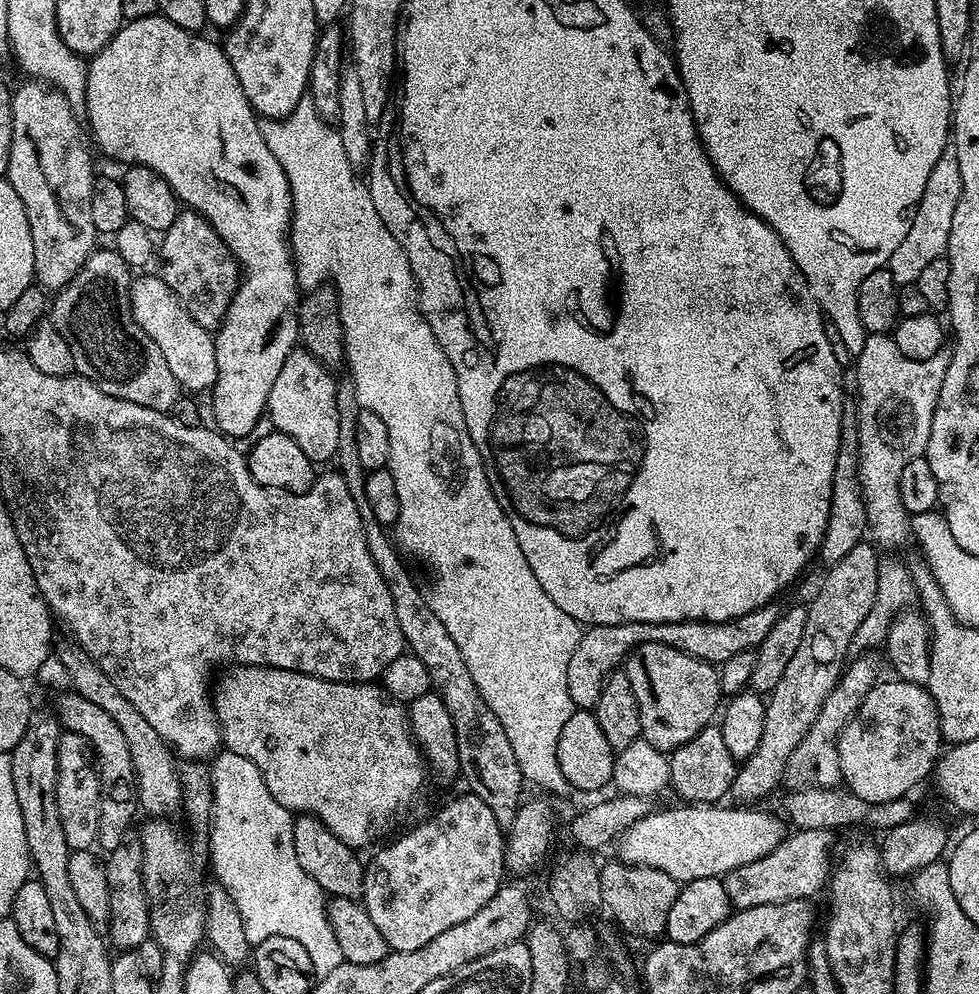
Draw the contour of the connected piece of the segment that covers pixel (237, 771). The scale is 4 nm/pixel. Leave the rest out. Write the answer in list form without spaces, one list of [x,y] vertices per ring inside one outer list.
[[[220,750],[215,753],[214,759],[211,761],[210,771],[212,774],[212,815],[210,817],[210,829],[212,828],[212,864],[216,867],[215,879],[221,886],[228,890],[228,896],[231,900],[236,901],[238,910],[242,914],[242,922],[246,926],[248,940],[259,942],[271,936],[281,936],[282,938],[294,938],[294,942],[302,942],[302,946],[306,946],[306,954],[310,954],[313,973],[321,978],[340,963],[344,962],[345,958],[342,950],[338,950],[338,938],[334,936],[334,930],[328,921],[326,893],[320,889],[318,882],[314,882],[314,878],[310,878],[310,874],[306,874],[306,870],[302,870],[302,866],[298,866],[298,858],[294,858],[293,813],[283,808],[274,798],[274,794],[270,794],[270,790],[264,781],[264,775],[258,770],[258,766],[254,766],[254,762],[250,762],[250,758],[242,758],[242,754]]]

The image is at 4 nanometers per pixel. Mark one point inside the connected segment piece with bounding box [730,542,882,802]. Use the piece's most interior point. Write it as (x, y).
(849, 592)

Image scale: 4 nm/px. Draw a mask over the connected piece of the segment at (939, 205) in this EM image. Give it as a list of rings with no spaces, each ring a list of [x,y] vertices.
[[[949,142],[943,148],[937,165],[931,170],[927,178],[926,188],[916,207],[914,218],[911,220],[910,230],[902,243],[894,250],[886,265],[888,273],[894,278],[897,287],[915,283],[922,270],[934,260],[941,259],[948,249],[951,223],[954,220],[955,207],[962,194],[962,172],[958,165],[956,144]]]

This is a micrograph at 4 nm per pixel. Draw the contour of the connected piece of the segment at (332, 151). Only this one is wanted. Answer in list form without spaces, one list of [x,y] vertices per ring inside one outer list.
[[[308,98],[300,100],[298,106],[291,115],[282,120],[268,120],[261,125],[261,132],[270,152],[278,159],[283,172],[287,175],[288,185],[291,188],[292,198],[292,223],[290,225],[290,251],[294,257],[296,266],[296,282],[301,289],[311,290],[321,287],[323,276],[332,275],[331,283],[338,301],[338,311],[340,321],[344,327],[344,358],[348,362],[347,375],[351,377],[357,400],[361,408],[370,410],[386,422],[386,430],[390,434],[390,458],[387,469],[392,472],[394,483],[398,492],[398,518],[394,525],[394,536],[399,547],[403,549],[409,557],[417,556],[420,560],[425,560],[432,567],[432,592],[428,596],[428,605],[438,614],[442,626],[454,638],[458,645],[458,650],[462,650],[462,658],[466,658],[466,666],[470,669],[470,674],[482,690],[482,698],[486,698],[486,706],[498,714],[498,722],[502,722],[502,730],[506,730],[506,738],[510,738],[510,746],[514,750],[514,758],[518,758],[518,766],[524,769],[525,777],[530,778],[540,788],[545,788],[548,792],[557,792],[564,796],[570,792],[570,787],[566,778],[559,770],[558,758],[555,751],[558,747],[558,736],[562,731],[562,726],[570,718],[574,711],[574,705],[570,694],[566,690],[566,668],[570,666],[570,654],[574,654],[574,646],[578,646],[580,641],[581,625],[577,624],[566,610],[561,610],[542,590],[542,582],[534,578],[534,570],[530,570],[530,562],[526,562],[526,554],[522,554],[522,546],[518,546],[518,538],[514,538],[514,526],[510,526],[510,518],[502,510],[498,498],[488,481],[488,475],[484,469],[482,458],[466,430],[466,422],[462,414],[462,406],[458,398],[458,382],[454,378],[454,370],[446,358],[446,354],[438,346],[434,334],[430,330],[428,321],[420,315],[419,307],[414,303],[414,281],[412,271],[408,265],[406,254],[402,250],[400,243],[390,234],[390,230],[382,222],[378,210],[374,210],[372,195],[369,194],[365,183],[356,180],[357,173],[351,167],[346,158],[346,153],[342,147],[342,140],[339,131],[327,121],[321,119],[312,101]]]

